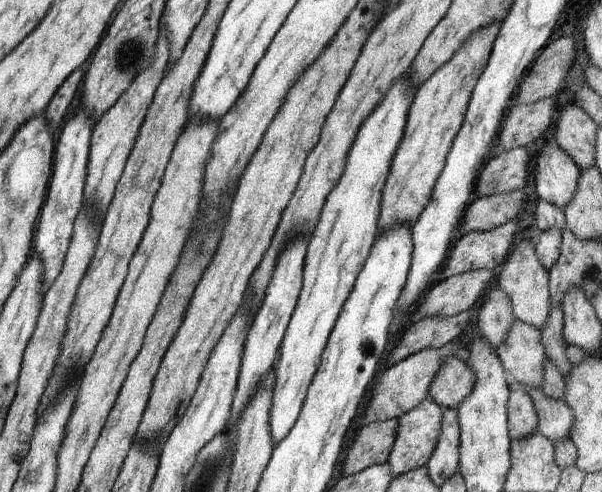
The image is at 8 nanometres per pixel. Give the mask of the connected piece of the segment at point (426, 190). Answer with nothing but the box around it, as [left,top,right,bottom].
[377,21,500,235]

